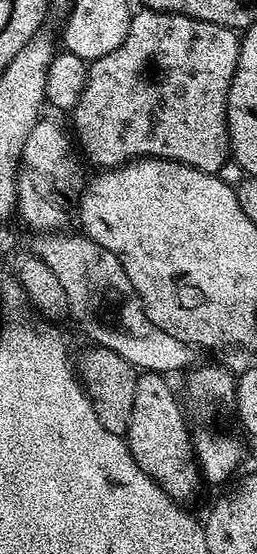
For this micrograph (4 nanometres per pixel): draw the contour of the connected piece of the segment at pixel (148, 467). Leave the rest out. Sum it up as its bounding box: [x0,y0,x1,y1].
[126,371,202,501]

